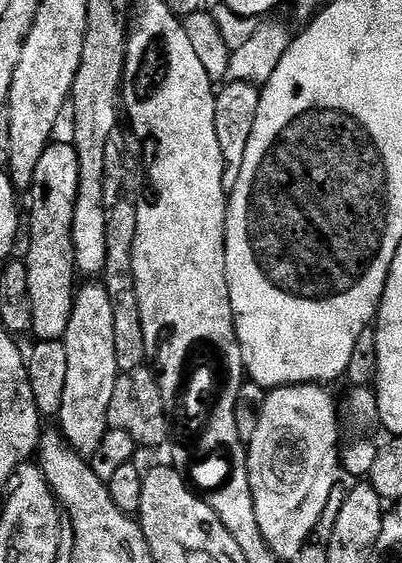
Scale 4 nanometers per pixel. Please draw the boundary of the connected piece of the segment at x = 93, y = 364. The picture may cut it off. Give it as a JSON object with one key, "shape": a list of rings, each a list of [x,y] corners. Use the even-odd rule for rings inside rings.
{"shape":[[[88,281],[72,301],[68,328],[62,340],[66,349],[66,389],[58,430],[67,446],[83,457],[91,457],[102,437],[109,431],[108,410],[114,385],[121,374],[114,357],[114,311],[103,282]]]}

